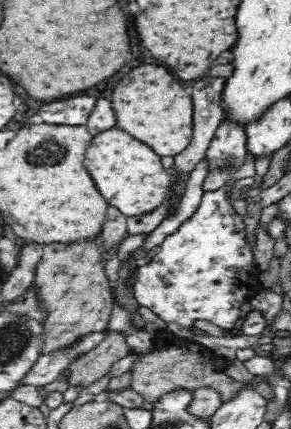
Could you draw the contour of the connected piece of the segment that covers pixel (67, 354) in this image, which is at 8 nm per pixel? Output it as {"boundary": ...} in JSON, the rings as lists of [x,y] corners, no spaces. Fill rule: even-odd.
{"boundary":[[[105,331],[92,332],[77,339],[78,341],[69,348],[45,353],[39,357],[31,373],[27,373],[27,376],[21,380],[22,385],[46,386],[53,383],[62,372],[69,369],[73,363],[77,363],[79,358],[95,350],[95,347],[104,341]]]}

